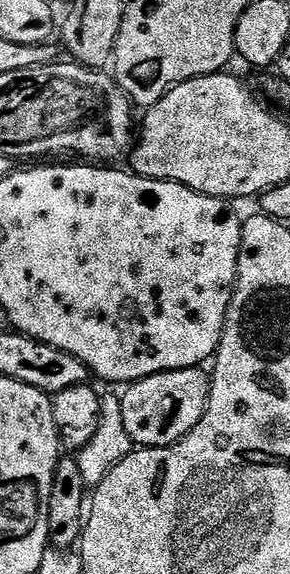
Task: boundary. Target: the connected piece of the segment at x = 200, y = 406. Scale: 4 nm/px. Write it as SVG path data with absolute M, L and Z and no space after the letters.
M198 367L181 369L180 371L166 371L157 373L153 377L138 379L122 392L123 416L125 417L125 433L129 433L132 444L144 447L168 447L179 442L191 432L193 425L201 421L201 417L207 408L211 381L206 370Z

